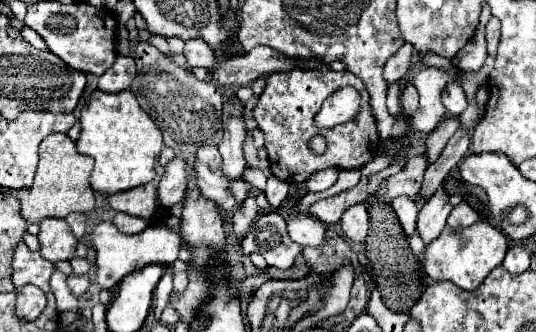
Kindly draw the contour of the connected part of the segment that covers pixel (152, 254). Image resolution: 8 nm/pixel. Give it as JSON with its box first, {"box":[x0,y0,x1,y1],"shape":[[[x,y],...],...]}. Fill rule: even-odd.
{"box":[89,221,183,289],"shape":[[[111,221],[95,223],[93,231],[89,233],[91,247],[95,249],[95,267],[97,267],[97,285],[101,289],[113,289],[121,283],[121,279],[133,271],[139,271],[147,265],[171,265],[177,259],[177,253],[183,245],[179,233],[171,231],[169,227],[147,227],[137,235],[121,233]]]}

